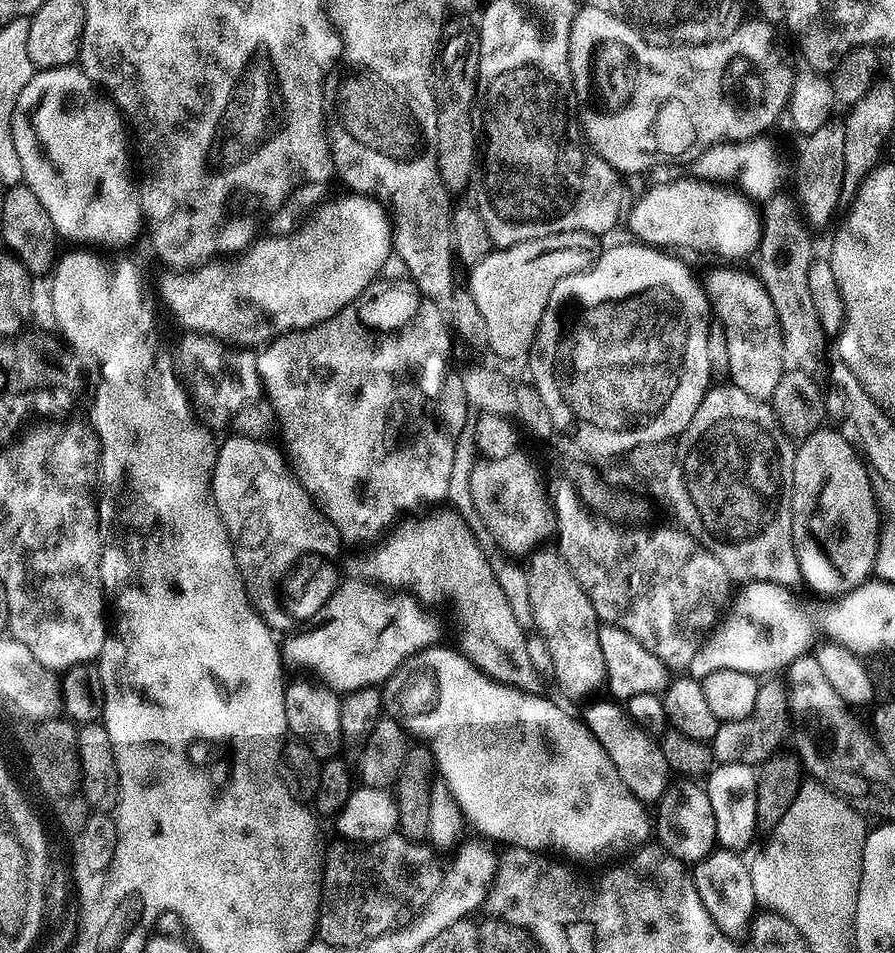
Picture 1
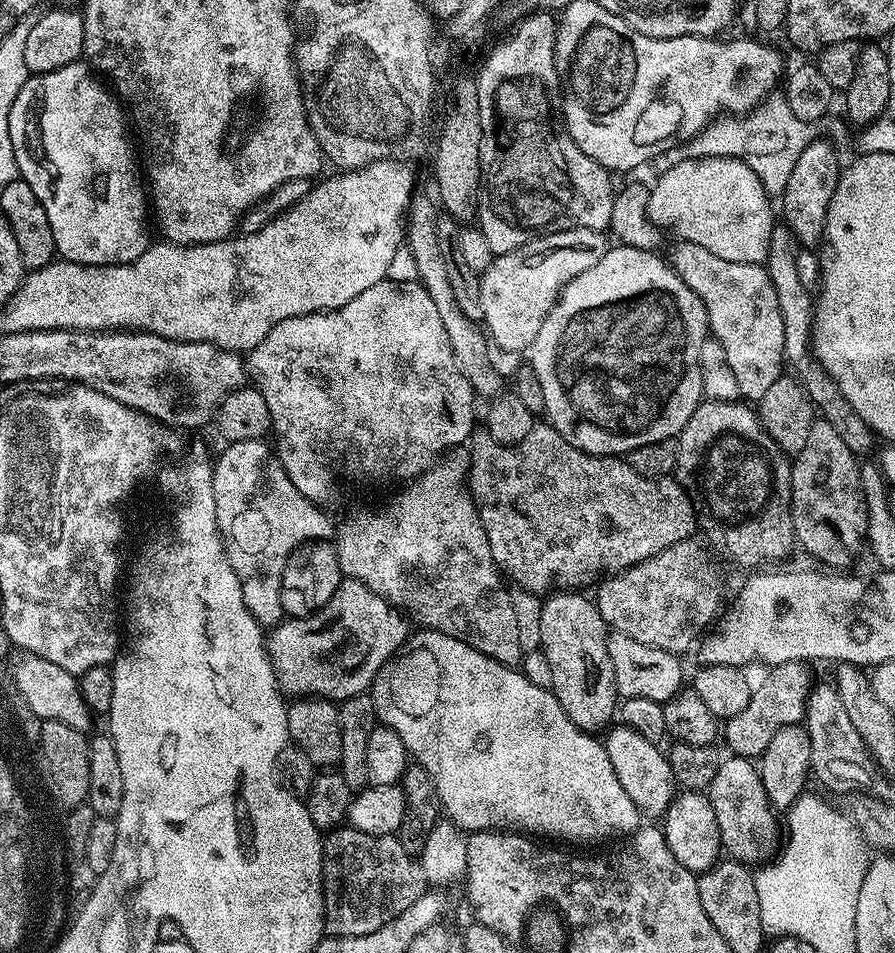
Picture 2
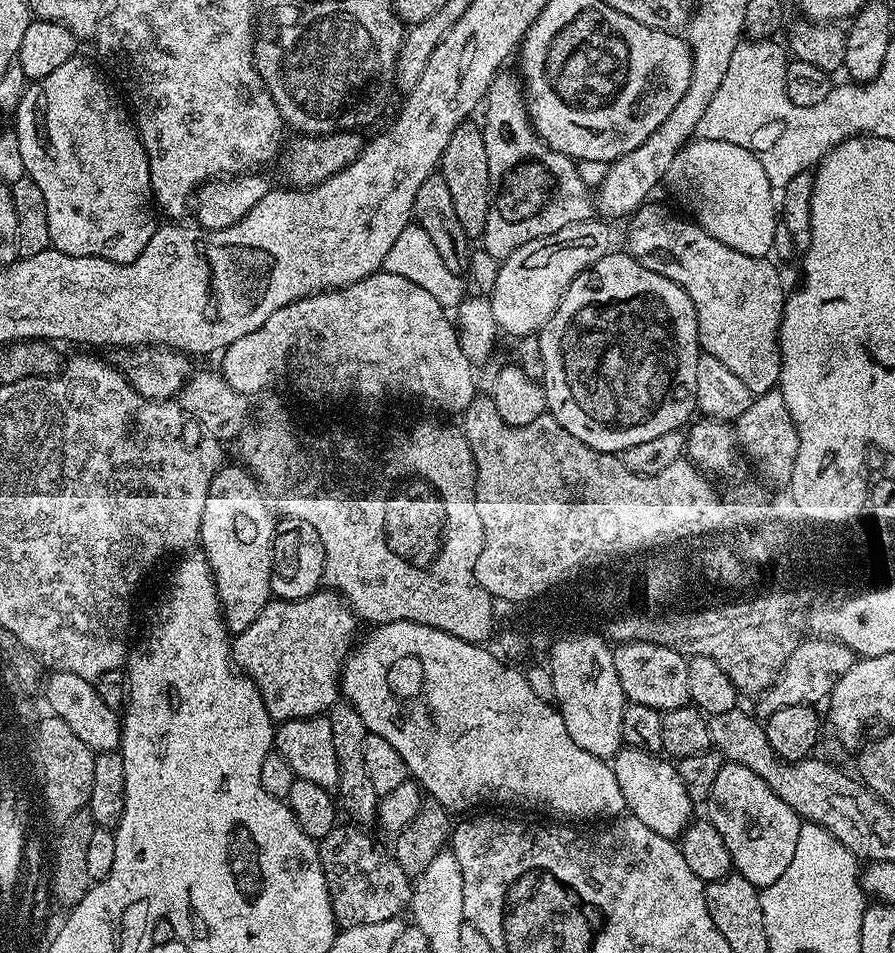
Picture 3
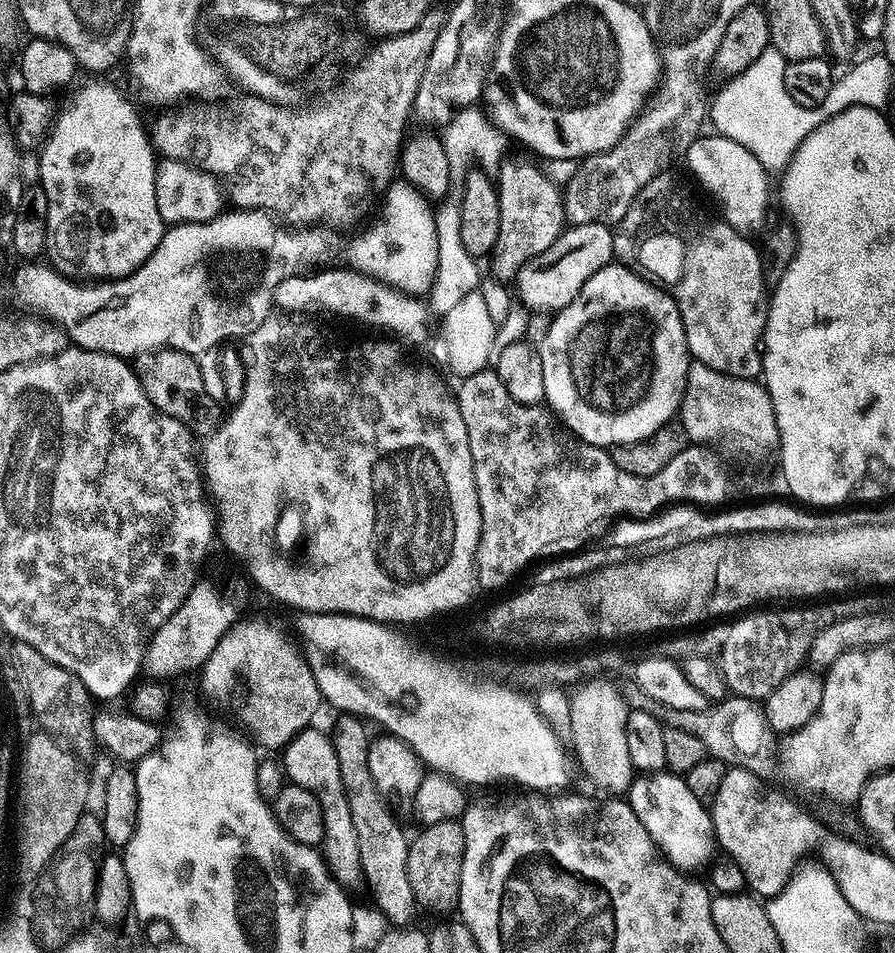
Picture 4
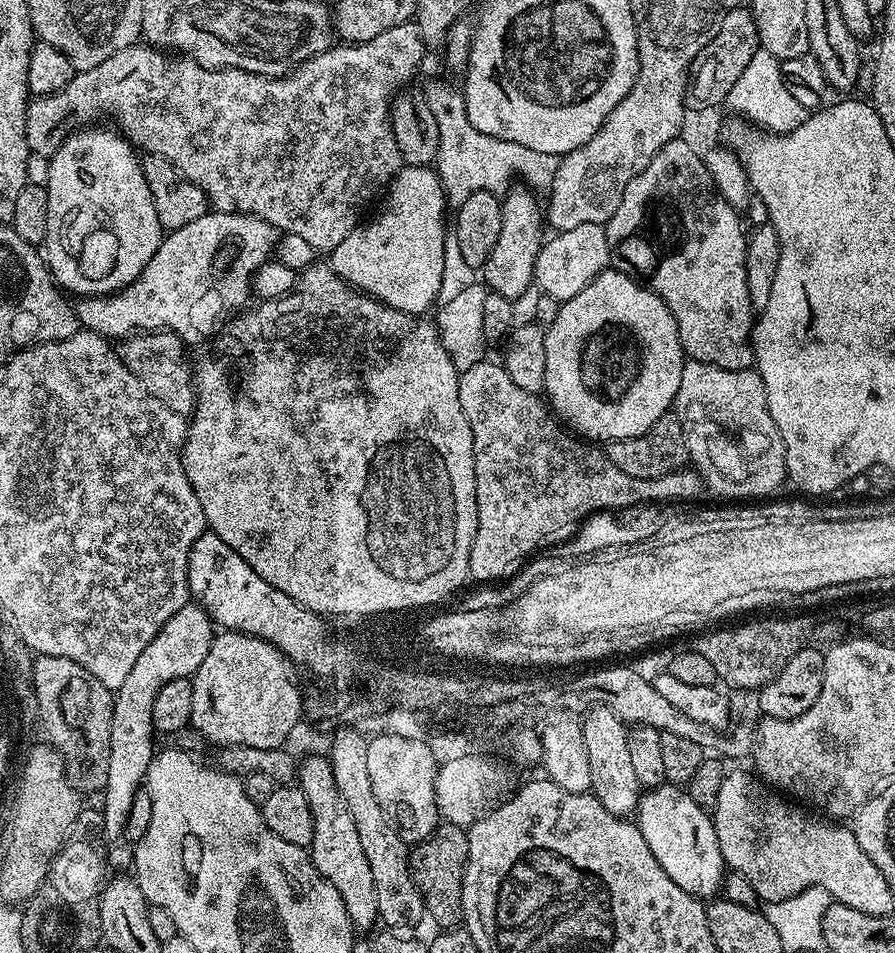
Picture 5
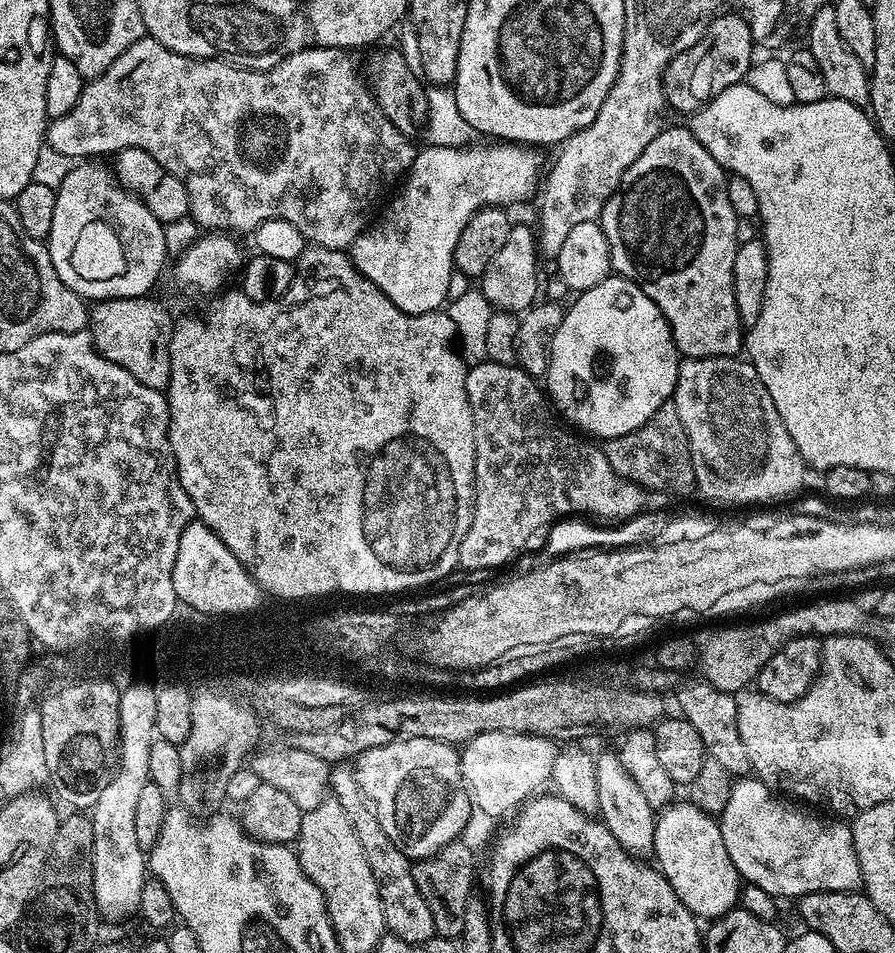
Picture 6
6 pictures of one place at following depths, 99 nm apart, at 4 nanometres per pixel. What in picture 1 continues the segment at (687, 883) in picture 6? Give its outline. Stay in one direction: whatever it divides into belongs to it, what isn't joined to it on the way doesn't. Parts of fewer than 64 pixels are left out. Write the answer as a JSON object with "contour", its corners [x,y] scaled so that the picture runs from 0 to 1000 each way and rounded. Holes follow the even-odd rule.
{"contour":[[[666,735],[655,740],[650,759],[657,763],[668,783],[682,791],[682,800],[686,800],[686,808],[691,808],[691,816],[695,816],[701,827],[717,841],[736,841],[749,822],[749,807],[736,780],[718,768],[692,738],[679,735]]]}

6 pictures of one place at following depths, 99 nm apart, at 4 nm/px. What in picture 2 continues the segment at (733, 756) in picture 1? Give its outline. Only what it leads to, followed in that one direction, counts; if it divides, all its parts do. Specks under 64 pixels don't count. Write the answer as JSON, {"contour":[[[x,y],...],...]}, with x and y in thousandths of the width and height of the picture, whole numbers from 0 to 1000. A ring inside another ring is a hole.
{"contour":[[[888,693],[869,697],[857,702],[850,718],[846,717],[838,728],[838,737],[834,737],[834,745],[829,749],[818,751],[807,764],[807,776],[813,780],[813,789],[819,793],[847,795],[860,783],[860,774],[874,762],[892,760],[897,757],[898,742],[903,739],[903,727],[908,721],[909,712],[903,706],[902,696]]]}

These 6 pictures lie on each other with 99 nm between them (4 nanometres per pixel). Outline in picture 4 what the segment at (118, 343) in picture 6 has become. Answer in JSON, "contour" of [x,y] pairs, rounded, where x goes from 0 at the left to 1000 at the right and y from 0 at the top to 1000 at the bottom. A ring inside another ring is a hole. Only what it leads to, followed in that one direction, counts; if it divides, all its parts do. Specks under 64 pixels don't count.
{"contour":[[[177,365],[173,369],[162,373],[154,382],[154,393],[159,409],[172,422],[178,432],[193,437],[202,444],[210,446],[220,459],[231,460],[246,448],[248,444],[247,421],[232,412],[228,404],[228,390],[223,387],[225,379],[218,374],[193,365]]]}

